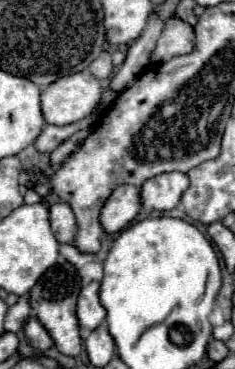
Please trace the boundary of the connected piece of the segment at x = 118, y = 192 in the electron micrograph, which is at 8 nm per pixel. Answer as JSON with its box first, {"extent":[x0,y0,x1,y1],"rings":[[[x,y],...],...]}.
{"extent":[102,184,140,234],"rings":[[[124,184],[118,186],[112,194],[110,200],[102,206],[102,228],[108,234],[120,232],[124,226],[128,226],[136,214],[140,212],[140,188]]]}

